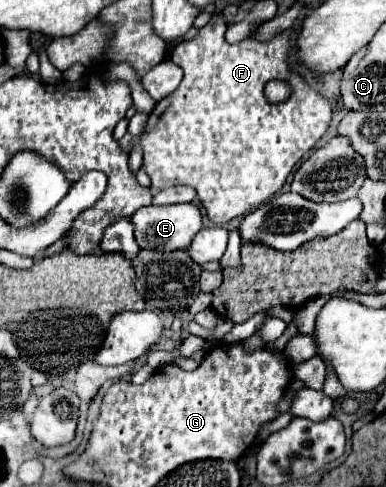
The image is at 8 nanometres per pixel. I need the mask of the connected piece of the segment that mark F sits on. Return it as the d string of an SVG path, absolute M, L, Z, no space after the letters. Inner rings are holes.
M213 17L203 29L199 29L199 35L193 41L179 43L171 51L169 59L183 69L183 81L173 95L155 105L143 133L133 137L127 149L131 151L139 147L143 151L143 169L151 177L151 187L193 187L207 211L207 217L217 225L243 217L249 209L255 209L281 191L295 163L325 135L333 117L333 101L319 89L313 89L301 75L291 71L287 61L291 49L291 29L285 29L267 41L251 37L235 45L225 41L225 31L227 25L223 19ZM271 79L293 83L293 95L285 103L273 105L265 99L263 87Z

